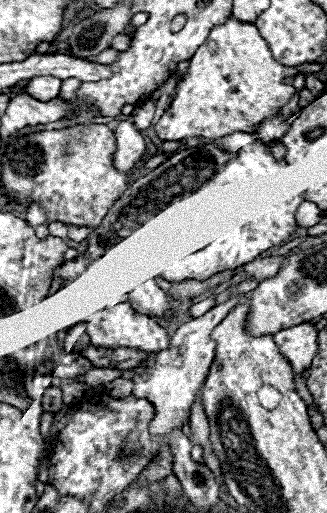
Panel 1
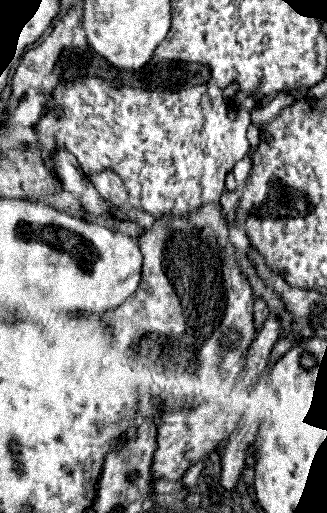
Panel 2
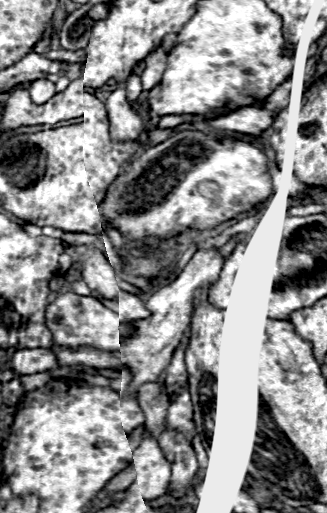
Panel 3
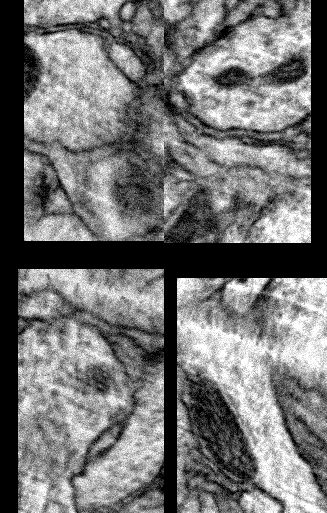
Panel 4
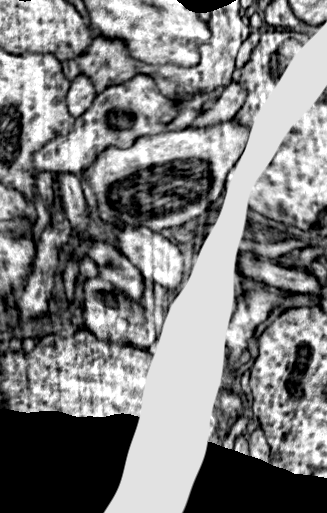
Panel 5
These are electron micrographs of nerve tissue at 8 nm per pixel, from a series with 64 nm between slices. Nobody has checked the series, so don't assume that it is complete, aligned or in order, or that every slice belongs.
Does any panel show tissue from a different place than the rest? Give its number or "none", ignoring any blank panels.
2

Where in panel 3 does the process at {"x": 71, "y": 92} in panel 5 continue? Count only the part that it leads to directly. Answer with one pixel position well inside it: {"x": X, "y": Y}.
{"x": 27, "y": 361}

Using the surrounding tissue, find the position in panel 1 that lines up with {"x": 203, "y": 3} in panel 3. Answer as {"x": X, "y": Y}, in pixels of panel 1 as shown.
{"x": 213, "y": 32}

